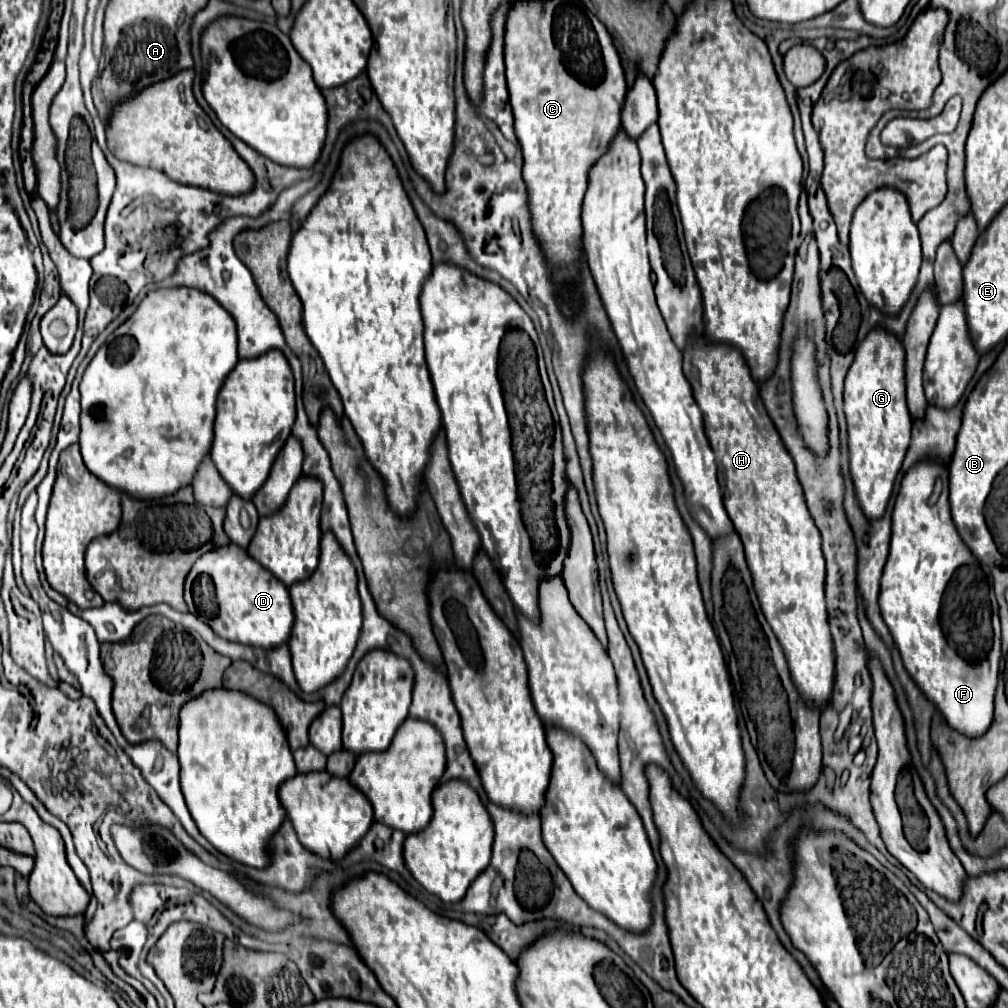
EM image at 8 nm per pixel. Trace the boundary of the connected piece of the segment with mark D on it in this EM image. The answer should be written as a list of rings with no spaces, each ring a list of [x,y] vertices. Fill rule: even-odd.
[[[235,543],[215,547],[195,561],[185,579],[185,593],[193,601],[191,611],[223,639],[263,649],[279,647],[289,639],[293,607],[287,585]]]

